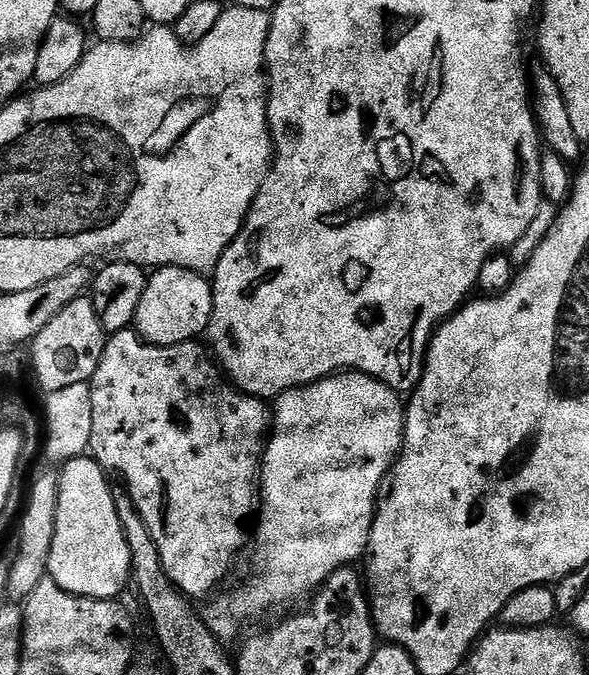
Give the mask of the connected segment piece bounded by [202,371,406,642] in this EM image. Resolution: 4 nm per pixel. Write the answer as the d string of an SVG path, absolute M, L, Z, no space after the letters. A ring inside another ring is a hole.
M338 372L335 376L328 376L313 384L302 384L298 388L292 388L288 392L275 397L274 411L270 416L270 435L264 446L264 459L260 462L260 479L258 481L258 521L260 525L254 528L254 548L256 544L256 573L241 586L237 592L228 592L225 596L217 595L211 601L208 609L203 609L202 615L206 626L217 640L229 642L240 632L244 620L251 616L260 616L271 608L280 608L283 604L292 604L295 600L311 597L316 589L322 587L340 568L355 565L368 551L368 539L372 529L372 519L376 517L376 497L380 491L380 484L384 476L392 468L392 463L400 454L400 448L404 445L404 413L405 401L401 393L395 392L390 386L378 382L361 372Z

